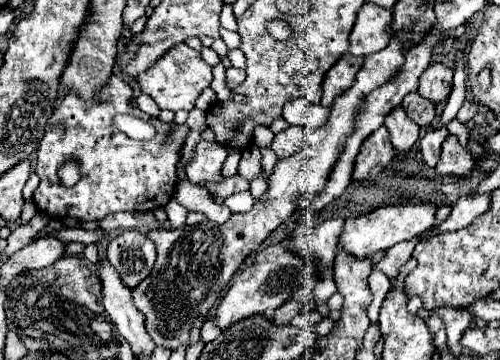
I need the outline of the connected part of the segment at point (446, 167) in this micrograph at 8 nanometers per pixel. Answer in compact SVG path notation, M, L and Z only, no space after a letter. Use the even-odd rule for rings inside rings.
M446 138L442 144L442 156L436 166L438 174L452 174L452 176L468 176L474 166L474 156L468 148L460 144L458 138Z

